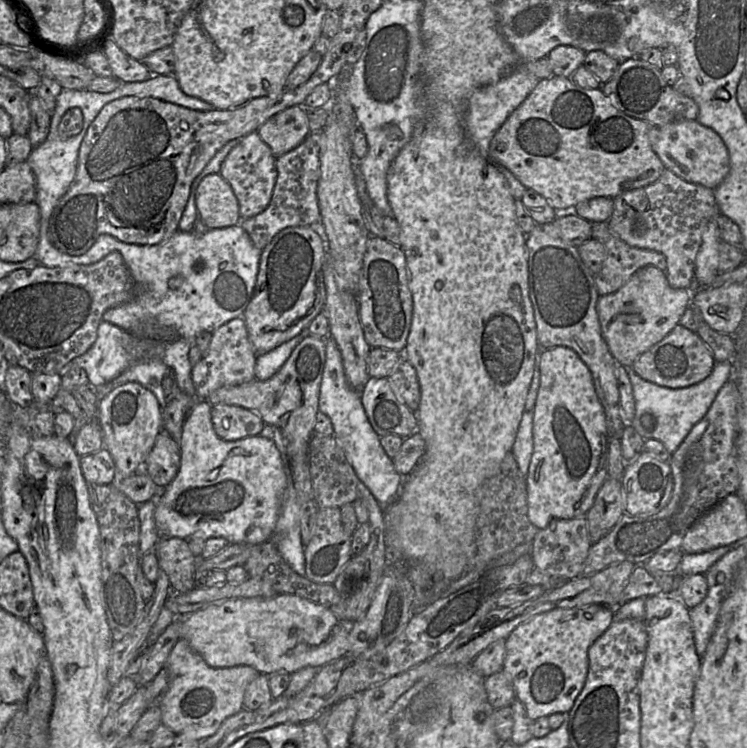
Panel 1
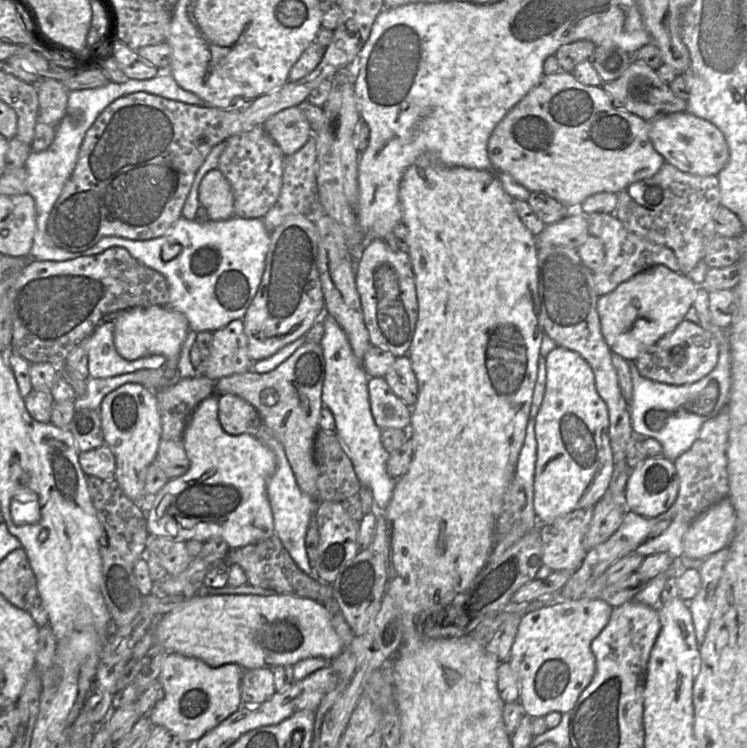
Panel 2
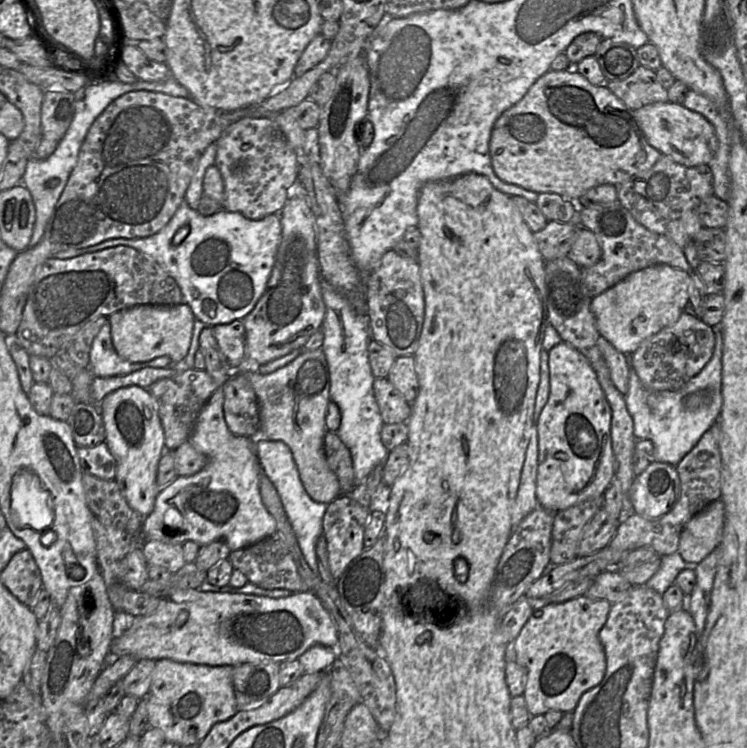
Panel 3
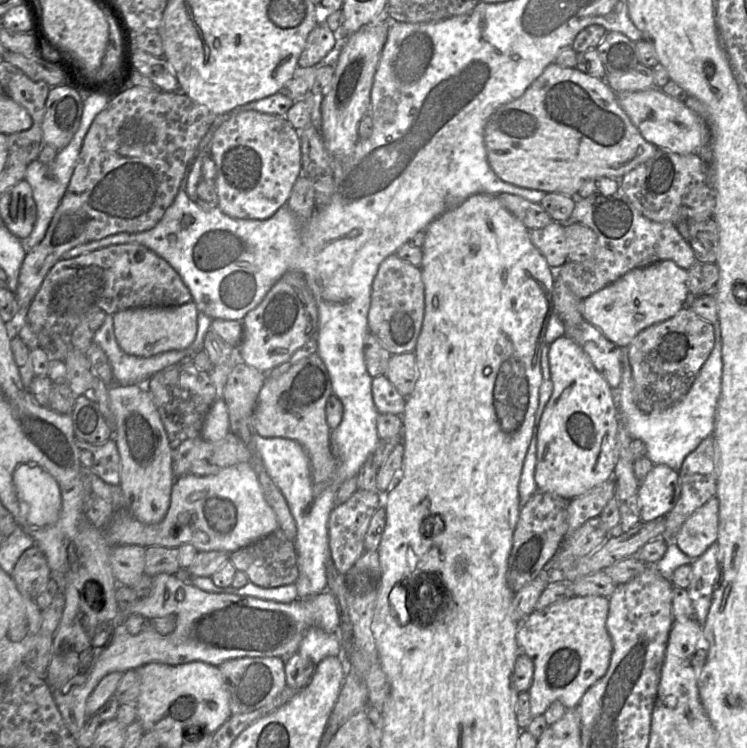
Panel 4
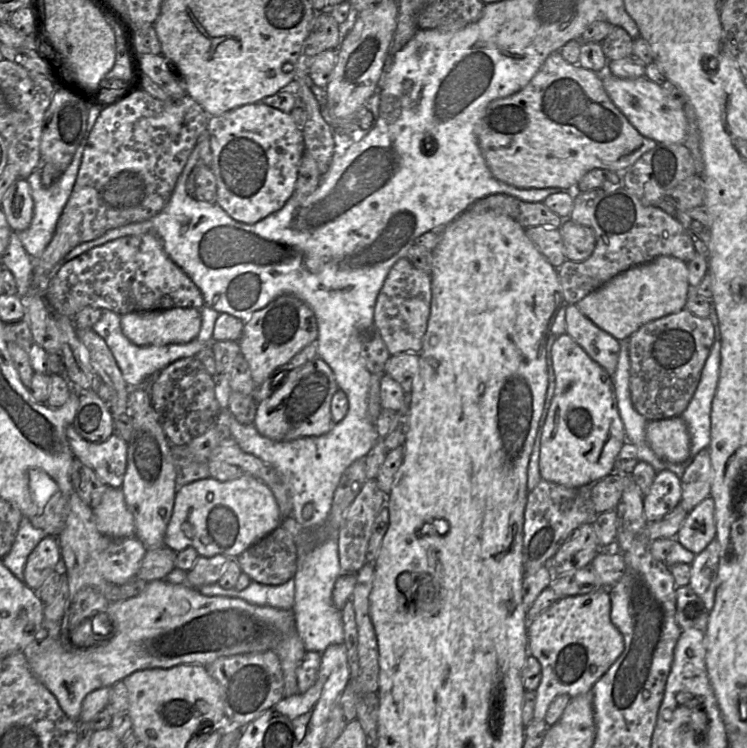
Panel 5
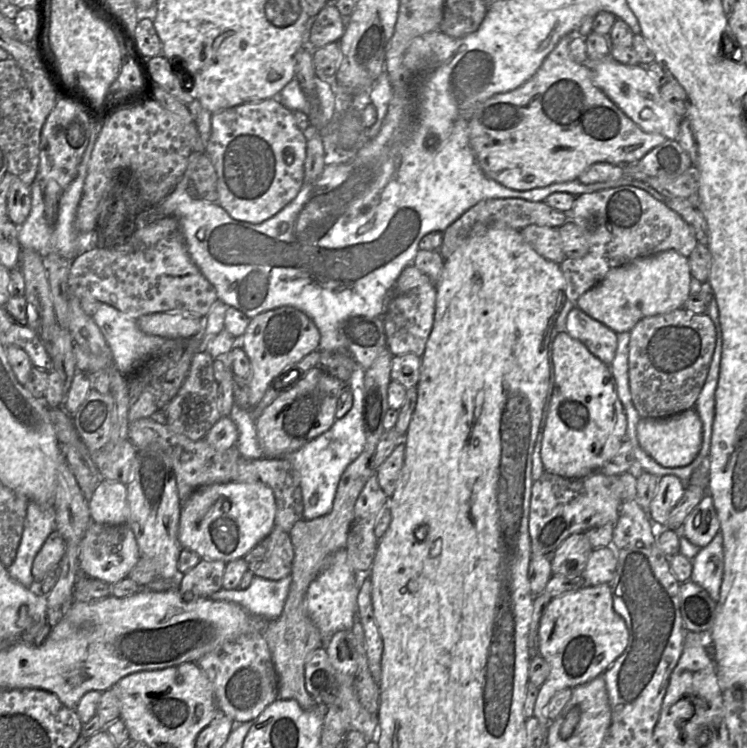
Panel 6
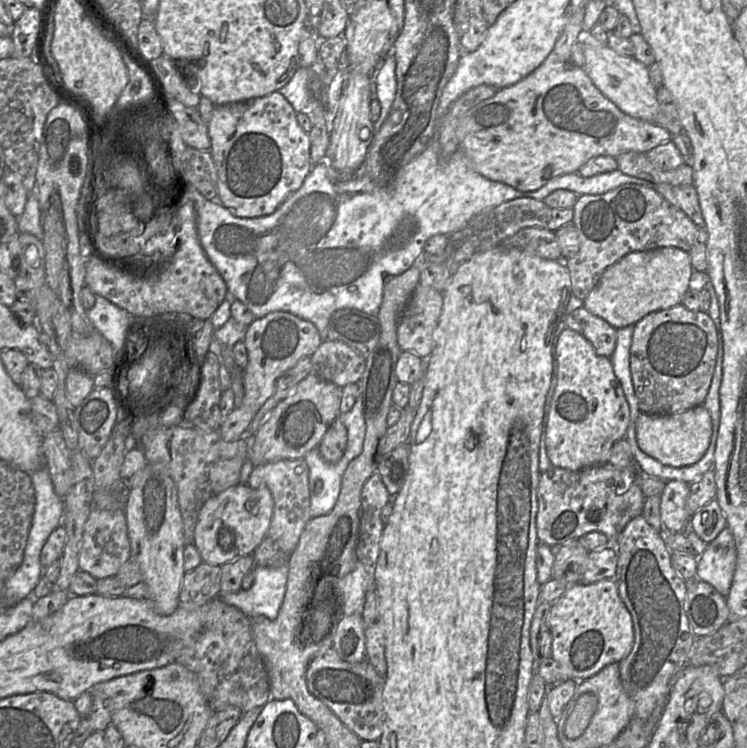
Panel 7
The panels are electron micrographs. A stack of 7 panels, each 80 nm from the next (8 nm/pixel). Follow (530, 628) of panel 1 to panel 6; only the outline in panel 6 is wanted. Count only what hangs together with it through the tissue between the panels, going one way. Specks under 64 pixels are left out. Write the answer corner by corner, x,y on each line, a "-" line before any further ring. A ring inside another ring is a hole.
603,583
584,586
553,597
545,607
540,619
538,639
538,653
549,663
550,673
540,686
534,707
534,716
547,728
551,722
548,717
548,703
551,698
564,688
574,688
603,675
625,651
629,642
629,631
625,620
613,608
613,596
609,584

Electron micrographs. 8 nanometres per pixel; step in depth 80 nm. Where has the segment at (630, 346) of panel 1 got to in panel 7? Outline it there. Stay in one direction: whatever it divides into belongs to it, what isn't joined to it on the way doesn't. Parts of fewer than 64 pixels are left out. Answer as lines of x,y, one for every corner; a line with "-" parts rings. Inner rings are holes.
678,247
631,252
604,271
583,307
616,329
635,325
651,312
681,304
693,270
690,254

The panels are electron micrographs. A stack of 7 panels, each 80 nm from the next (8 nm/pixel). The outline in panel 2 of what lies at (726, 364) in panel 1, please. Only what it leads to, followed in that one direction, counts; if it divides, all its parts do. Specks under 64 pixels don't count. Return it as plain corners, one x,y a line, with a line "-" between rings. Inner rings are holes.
729,340
719,345
718,361
714,369
699,381
690,384
671,385
650,380
640,375
634,360
626,361
633,385
629,409
634,435
657,440
663,448
663,457
674,462
691,448
703,423
727,407
731,388

